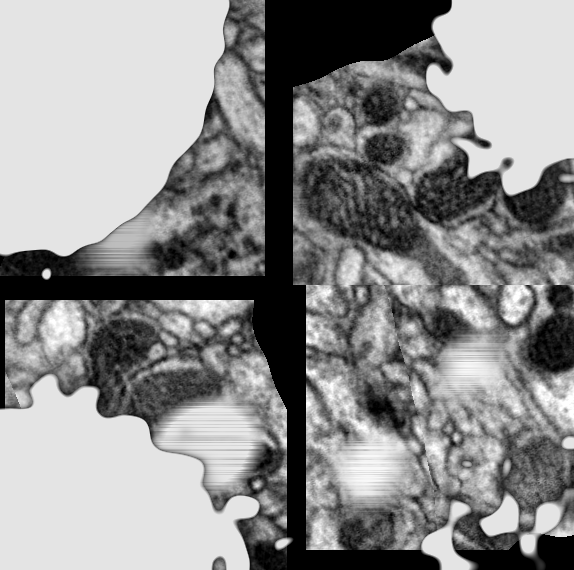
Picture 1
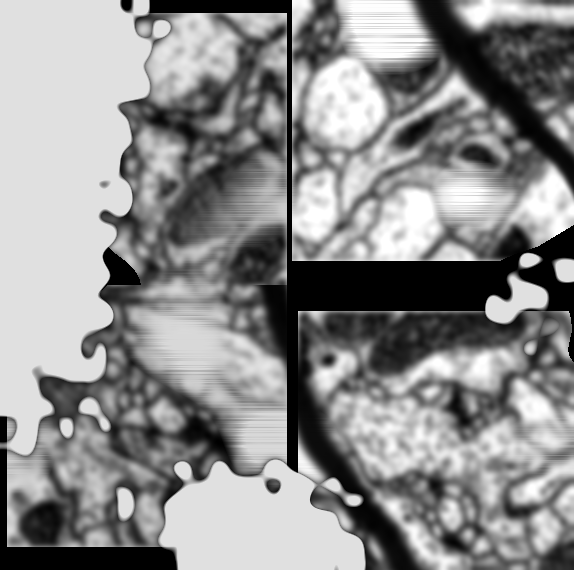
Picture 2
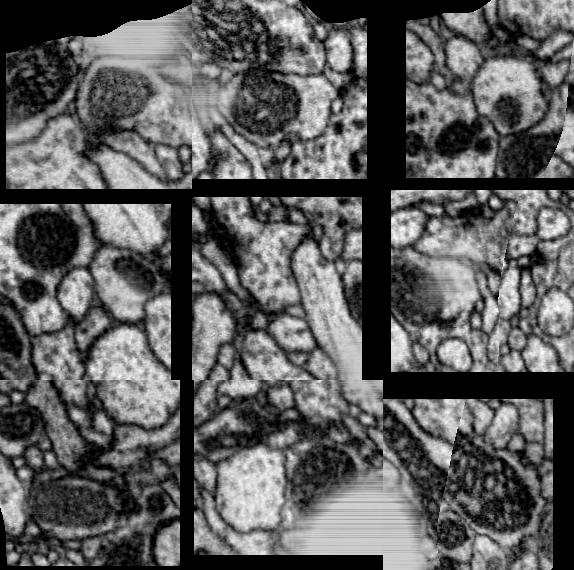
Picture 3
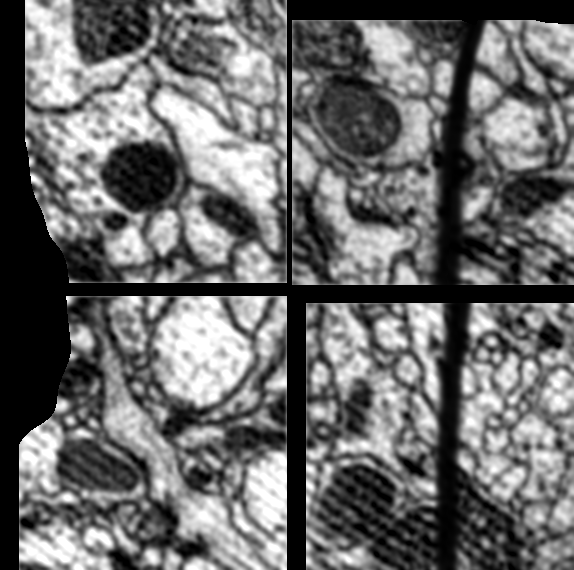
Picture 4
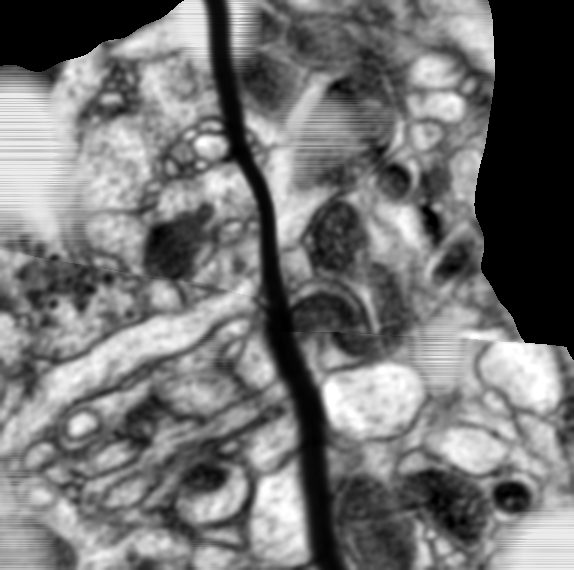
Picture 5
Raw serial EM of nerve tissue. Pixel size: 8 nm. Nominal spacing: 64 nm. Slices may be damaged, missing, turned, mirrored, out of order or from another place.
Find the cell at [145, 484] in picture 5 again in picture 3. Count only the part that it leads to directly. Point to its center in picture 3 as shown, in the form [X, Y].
[130, 142]

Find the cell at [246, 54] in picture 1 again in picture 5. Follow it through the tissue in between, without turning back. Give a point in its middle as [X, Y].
[262, 363]

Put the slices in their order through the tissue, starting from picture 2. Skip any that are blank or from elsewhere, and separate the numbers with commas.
2, 5, 1, 3, 4

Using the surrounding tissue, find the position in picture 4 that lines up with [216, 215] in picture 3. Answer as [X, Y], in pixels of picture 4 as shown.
[312, 205]

